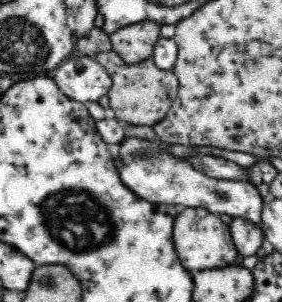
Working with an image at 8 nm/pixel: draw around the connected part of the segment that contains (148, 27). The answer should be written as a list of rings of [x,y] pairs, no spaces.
[[[142,21],[141,23],[129,25],[114,31],[110,34],[110,40],[112,43],[112,50],[118,53],[125,63],[136,64],[140,61],[146,60],[148,57],[152,57],[152,51],[160,35],[161,25],[154,21]]]

